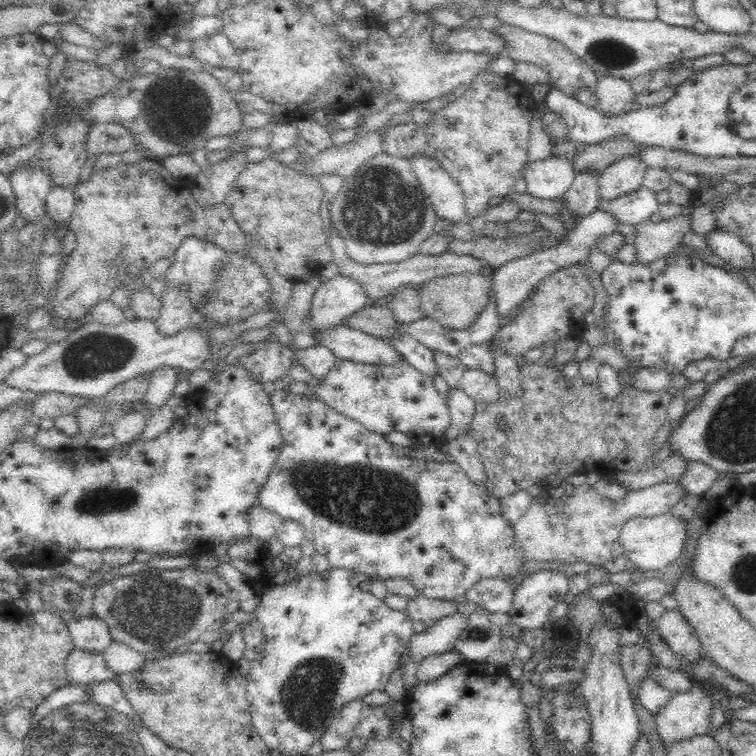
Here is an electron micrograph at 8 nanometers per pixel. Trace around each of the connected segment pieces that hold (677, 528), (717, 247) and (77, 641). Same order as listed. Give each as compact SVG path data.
M670 511L658 516L632 518L622 528L618 541L624 547L622 556L630 561L634 569L661 571L681 558L687 540L687 527L687 521L672 515Z
M720 227L705 234L706 247L709 252L728 261L734 267L753 268L753 256L749 248L735 235Z
M96 614L74 617L67 625L76 650L103 651L113 642L110 627Z

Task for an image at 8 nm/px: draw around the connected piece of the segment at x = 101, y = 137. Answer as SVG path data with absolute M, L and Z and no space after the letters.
M94 124L85 136L84 150L87 156L122 153L132 149L135 138L118 124Z

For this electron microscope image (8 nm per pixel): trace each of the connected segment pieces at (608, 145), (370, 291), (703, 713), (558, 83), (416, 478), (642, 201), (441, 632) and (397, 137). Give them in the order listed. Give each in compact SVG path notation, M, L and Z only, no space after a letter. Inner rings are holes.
M616 136L616 138L610 138L610 140L590 144L585 151L572 158L574 171L577 173L581 170L596 169L600 173L606 166L618 159L635 156L642 147L644 145L634 144L625 136Z
M334 227L329 228L328 245L336 257L336 264L338 272L358 281L362 285L362 289L369 298L369 303L377 298L384 300L385 297L390 296L397 290L405 286L420 285L427 280L432 280L437 276L443 274L460 274L463 272L473 272L480 274L479 268L485 262L483 260L474 258L472 255L456 254L454 251L446 251L439 255L429 255L424 253L416 253L402 260L402 262L386 263L386 264L362 264L352 260L348 256L346 250L346 241L340 235L340 231Z
M700 686L685 691L673 691L653 714L660 738L668 743L710 733L710 718L714 708L713 692Z
M500 24L492 31L502 39L504 53L514 63L528 63L542 68L550 76L551 86L558 88L567 96L576 98L580 104L586 107L598 107L599 101L596 97L598 76L588 66L587 62L578 59L562 43L516 26Z
M288 387L276 389L270 398L274 413L276 413L276 422L280 425L280 431L284 437L284 444L282 444L282 452L268 476L268 482L264 484L264 488L258 494L257 504L274 511L284 520L297 521L305 532L305 540L315 547L315 554L324 555L328 559L329 568L347 569L356 574L362 574L363 577L368 574L378 574L382 578L404 578L416 589L417 594L444 601L456 601L458 598L464 597L466 590L482 579L496 578L506 581L518 579L517 586L520 586L523 580L530 576L523 570L527 564L525 551L519 550L515 546L514 529L502 515L500 499L492 496L482 485L474 483L454 460L446 463L435 460L426 462L420 461L412 455L409 458L397 455L393 445L384 439L384 435L364 428L359 422L326 406L321 400L294 394L289 391Z
M642 186L611 202L598 202L602 209L616 217L620 224L636 225L653 218L659 210L657 193Z
M454 613L440 618L425 632L419 635L414 633L406 649L409 659L420 662L424 657L453 650L456 637L460 634L466 619L467 616Z
M487 71L476 78L467 87L465 94L462 94L455 102L446 105L441 110L432 111L431 119L432 122L428 126L418 126L414 122L395 128L386 126L384 135L386 153L408 158L420 151L438 159L442 168L448 171L460 186L465 201L465 216L470 219L484 214L490 208L490 200L494 197L504 197L512 193L516 179L527 162L530 122L533 120L532 98L530 98L530 92L522 84L516 86L514 78Z

